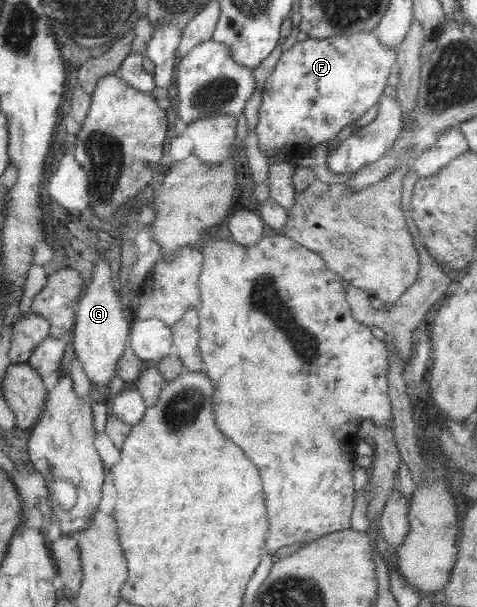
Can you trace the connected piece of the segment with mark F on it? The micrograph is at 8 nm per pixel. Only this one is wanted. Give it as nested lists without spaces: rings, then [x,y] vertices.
[[[374,31],[358,32],[349,36],[330,36],[324,39],[310,38],[303,41],[291,39],[281,53],[271,75],[263,84],[261,107],[258,112],[258,146],[269,156],[285,151],[297,160],[311,152],[316,144],[331,142],[347,124],[360,119],[369,108],[380,101],[388,78],[396,68],[397,53],[394,48],[381,44]]]

